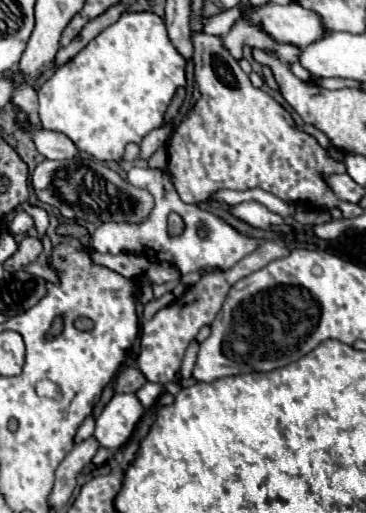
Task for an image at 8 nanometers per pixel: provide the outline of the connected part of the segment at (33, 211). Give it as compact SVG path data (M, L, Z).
M23 203L19 206L22 210L28 212L36 222L36 231L38 231L38 239L42 239L49 225L49 216L45 210L40 207Z

